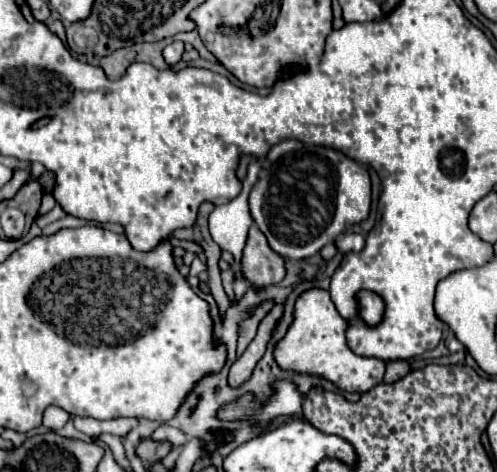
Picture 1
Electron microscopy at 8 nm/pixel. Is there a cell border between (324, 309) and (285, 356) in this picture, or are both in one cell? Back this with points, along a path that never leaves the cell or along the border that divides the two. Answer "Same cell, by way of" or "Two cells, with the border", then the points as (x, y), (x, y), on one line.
Same cell, by way of (309, 321)

